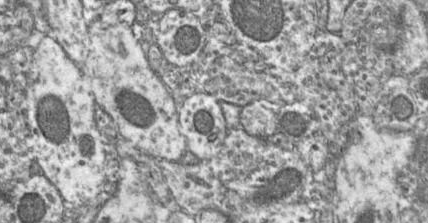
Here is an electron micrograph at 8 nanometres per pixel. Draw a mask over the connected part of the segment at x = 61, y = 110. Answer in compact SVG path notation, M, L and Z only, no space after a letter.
M98 17L93 19L88 27L87 54L82 65L74 63L52 36L44 35L34 50L26 76L24 111L32 136L34 161L40 165L42 174L58 189L67 206L82 206L95 198L106 181L106 145L95 123L96 105L111 116L121 138L132 142L155 159L179 162L187 150L186 140L179 131L178 102L151 69L131 26L107 24Z

